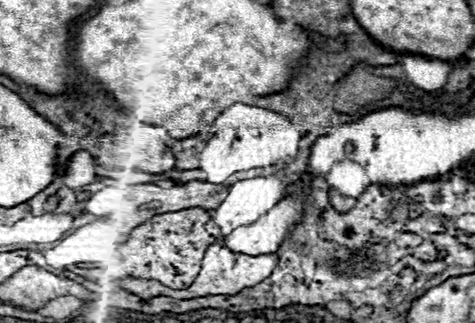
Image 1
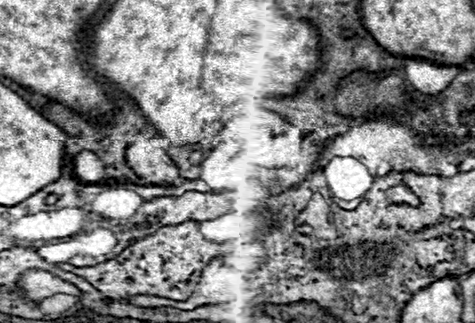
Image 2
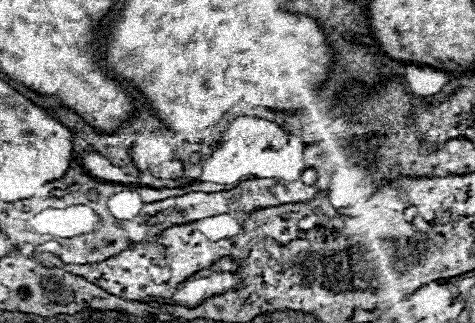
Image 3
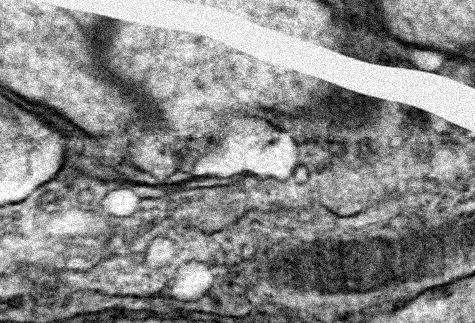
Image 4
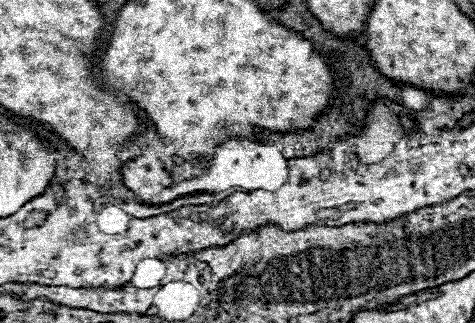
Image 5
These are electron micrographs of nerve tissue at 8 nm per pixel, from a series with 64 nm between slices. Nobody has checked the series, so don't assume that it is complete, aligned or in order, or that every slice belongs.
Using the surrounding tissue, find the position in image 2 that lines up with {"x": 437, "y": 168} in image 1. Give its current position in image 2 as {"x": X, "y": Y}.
{"x": 436, "y": 167}

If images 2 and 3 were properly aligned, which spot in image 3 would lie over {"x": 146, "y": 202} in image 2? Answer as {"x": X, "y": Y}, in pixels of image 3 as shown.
{"x": 148, "y": 200}

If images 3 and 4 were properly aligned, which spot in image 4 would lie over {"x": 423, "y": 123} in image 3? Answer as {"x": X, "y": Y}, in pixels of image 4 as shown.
{"x": 415, "y": 131}

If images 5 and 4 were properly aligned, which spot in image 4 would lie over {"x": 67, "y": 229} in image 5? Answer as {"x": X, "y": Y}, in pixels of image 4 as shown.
{"x": 79, "y": 214}

